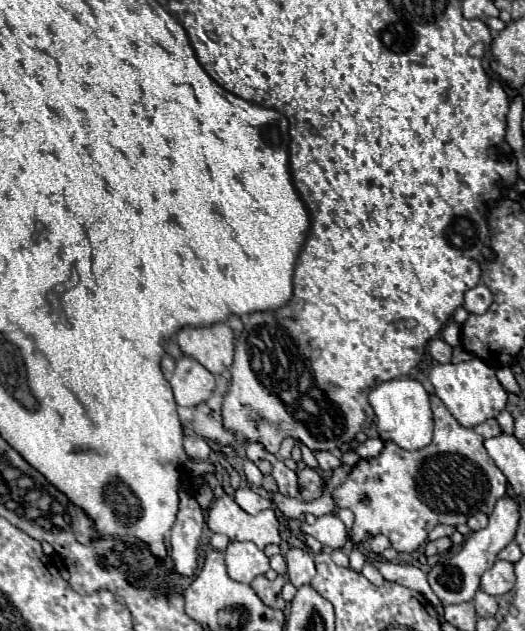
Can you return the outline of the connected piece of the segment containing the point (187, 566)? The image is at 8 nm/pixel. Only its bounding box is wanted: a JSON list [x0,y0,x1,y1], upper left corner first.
[169,491,203,575]

